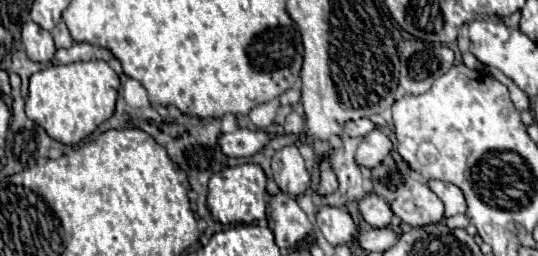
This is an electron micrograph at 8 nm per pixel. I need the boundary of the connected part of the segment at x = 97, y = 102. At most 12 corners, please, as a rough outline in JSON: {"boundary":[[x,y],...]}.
{"boundary":[[104,60],[30,76],[26,114],[76,144],[114,114],[120,78]]}

